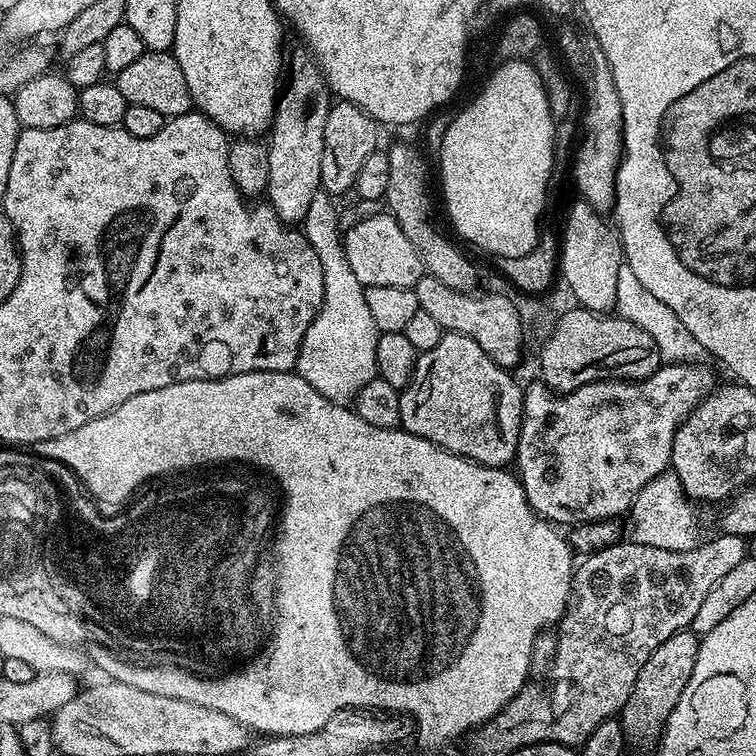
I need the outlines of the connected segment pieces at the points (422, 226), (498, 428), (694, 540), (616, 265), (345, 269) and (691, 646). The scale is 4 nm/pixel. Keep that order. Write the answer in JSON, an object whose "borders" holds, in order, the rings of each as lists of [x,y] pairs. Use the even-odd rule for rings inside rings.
{"borders":[[[[396,144],[387,149],[390,162],[390,182],[386,185],[387,211],[402,226],[402,234],[414,242],[418,258],[422,258],[427,275],[438,278],[455,292],[471,293],[476,284],[476,268],[472,260],[460,248],[455,248],[438,229],[432,225],[432,200],[428,197],[428,164],[416,148],[408,144]]],[[[445,332],[444,337],[438,342],[438,346],[421,352],[416,357],[414,374],[410,378],[408,387],[403,389],[400,394],[400,427],[405,432],[414,434],[418,438],[426,438],[426,442],[430,442],[455,456],[472,460],[475,464],[485,464],[491,468],[502,468],[511,465],[516,459],[516,447],[518,446],[520,427],[524,417],[524,388],[512,375],[513,373],[509,369],[498,366],[494,362],[494,358],[490,358],[490,354],[486,354],[486,350],[482,350],[482,346],[478,346],[478,342],[474,342],[474,338],[457,332]]],[[[666,470],[658,474],[642,490],[638,490],[636,501],[630,509],[632,516],[631,543],[642,546],[658,546],[662,550],[674,550],[675,552],[686,552],[701,543],[700,528],[692,517],[693,505],[684,494],[684,487],[678,478],[678,474]]],[[[577,202],[568,212],[564,220],[564,236],[562,232],[562,243],[560,244],[559,271],[562,273],[562,280],[568,283],[572,296],[577,305],[591,312],[608,314],[616,307],[618,298],[618,270],[625,264],[624,245],[620,243],[620,237],[614,231],[613,225],[608,224],[603,215],[597,212],[589,204]]],[[[323,190],[316,192],[310,201],[310,210],[306,210],[304,215],[302,231],[304,237],[310,242],[310,246],[314,246],[314,254],[318,254],[318,262],[322,262],[324,297],[322,306],[316,309],[316,317],[310,322],[310,330],[306,330],[306,338],[302,338],[300,343],[295,371],[302,378],[306,378],[306,382],[310,382],[310,386],[314,386],[314,390],[318,390],[318,394],[322,394],[327,400],[332,400],[335,404],[347,405],[355,401],[356,395],[360,393],[362,386],[366,386],[366,382],[377,379],[376,338],[378,333],[374,326],[374,317],[366,306],[364,284],[358,282],[354,269],[350,267],[350,262],[346,262],[344,237],[339,230],[338,218],[337,201]]],[[[691,630],[675,632],[646,658],[646,666],[638,670],[638,682],[634,682],[634,690],[624,707],[618,713],[618,719],[629,749],[655,749],[659,745],[664,727],[678,706],[678,698],[682,698],[682,690],[686,690],[686,682],[690,682],[690,674],[694,674],[694,662],[698,658],[701,637]]]]}

